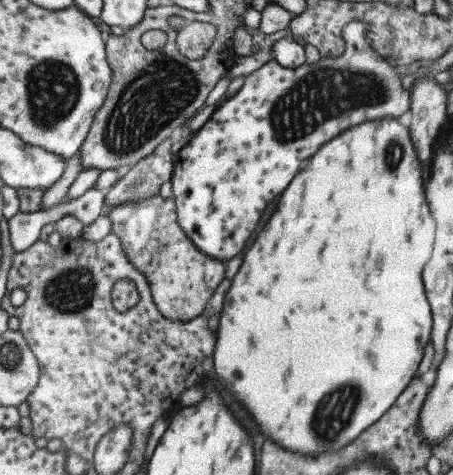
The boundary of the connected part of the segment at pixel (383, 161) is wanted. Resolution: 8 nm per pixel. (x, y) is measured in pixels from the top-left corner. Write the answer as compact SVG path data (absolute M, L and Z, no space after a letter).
M379 117L349 127L309 156L307 166L298 170L280 192L273 214L257 234L257 240L249 246L249 252L245 252L241 268L231 280L223 300L219 326L214 334L211 374L215 375L221 387L223 385L224 391L231 392L234 399L245 406L265 439L275 441L283 449L303 455L317 455L347 445L388 410L417 372L432 327L431 310L422 284L422 268L431 254L435 232L435 221L425 200L422 167L409 138L409 129L399 124L397 118Z

